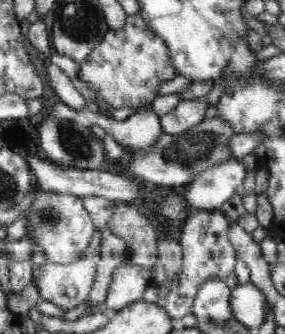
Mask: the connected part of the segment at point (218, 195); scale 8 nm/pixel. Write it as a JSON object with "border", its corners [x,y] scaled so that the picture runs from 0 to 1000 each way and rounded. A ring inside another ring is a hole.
{"border":[[[839,476],[744,494],[730,509],[684,527],[677,542],[618,557],[670,620],[772,629],[775,614],[849,566],[867,503]]]}

